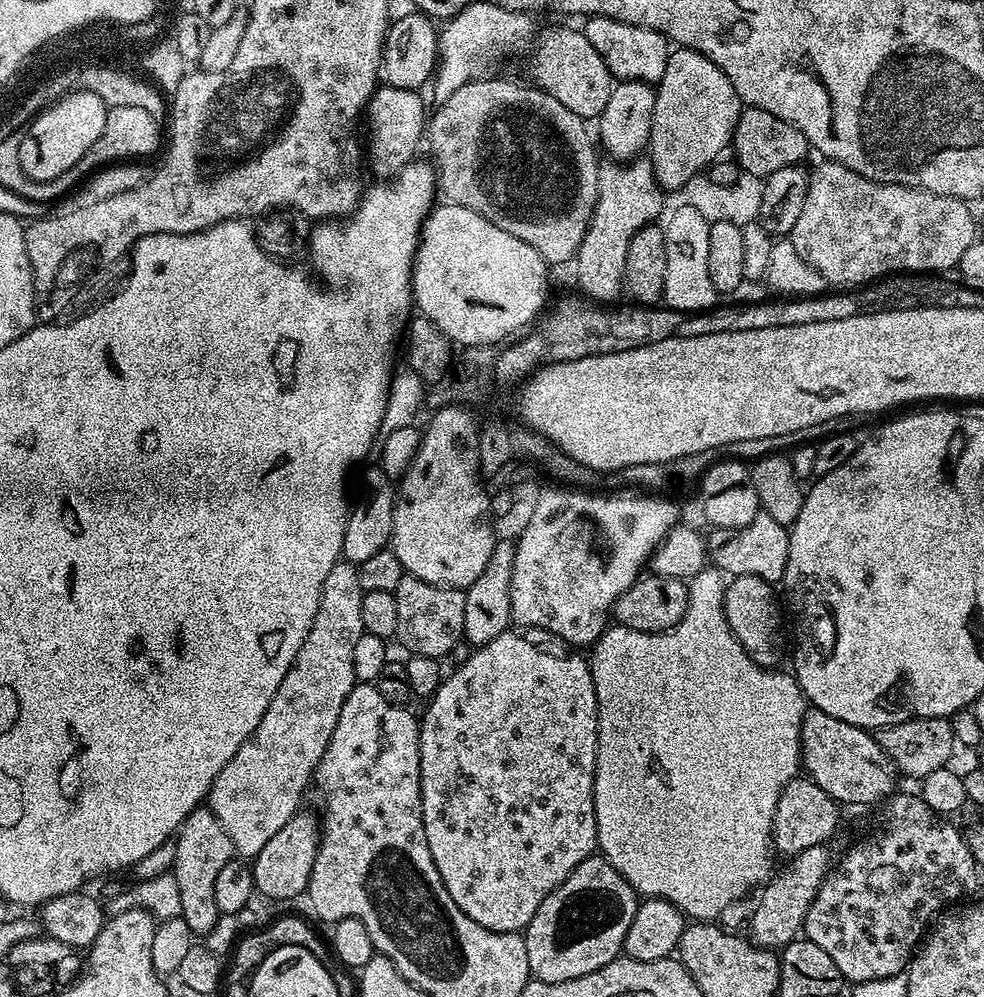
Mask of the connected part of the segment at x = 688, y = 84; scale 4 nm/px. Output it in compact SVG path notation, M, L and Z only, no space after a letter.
M677 47L669 53L666 72L655 89L648 158L656 181L669 192L705 171L725 153L744 105L725 72L692 48Z

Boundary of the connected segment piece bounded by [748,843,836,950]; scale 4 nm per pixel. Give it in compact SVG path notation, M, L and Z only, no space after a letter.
M827 843L810 846L794 856L788 866L773 875L761 889L758 904L750 922L749 937L760 948L769 950L783 949L790 941L797 939L803 929L806 914L816 900L821 882L831 872L836 862L836 853Z

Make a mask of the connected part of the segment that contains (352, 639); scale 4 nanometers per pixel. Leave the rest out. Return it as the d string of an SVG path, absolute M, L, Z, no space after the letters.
M337 562L330 570L330 574L326 574L326 582L322 582L322 598L318 606L318 614L314 618L310 634L306 634L306 642L302 642L302 646L298 650L298 654L294 658L286 678L282 678L282 686L278 686L278 694L274 694L266 714L262 714L262 722L258 722L258 730L254 730L254 734L241 746L238 754L234 754L234 758L230 758L230 762L226 762L226 766L222 766L222 774L218 774L218 778L214 778L214 782L208 791L206 807L212 811L214 818L218 818L218 822L222 822L222 830L226 830L226 834L230 834L230 842L233 849L241 857L254 858L257 856L262 850L262 846L266 846L266 842L270 842L270 838L274 838L274 834L278 834L278 830L282 830L282 826L286 826L286 822L290 822L290 818L296 815L301 807L300 799L303 798L304 791L307 790L308 784L310 788L313 783L318 762L322 758L322 754L326 754L326 746L330 742L330 734L334 734L334 726L338 726L338 714L342 714L342 702L346 702L346 694L350 694L352 687L358 683L354 672L354 646L357 645L359 636L365 633L362 626L362 598L365 592L358 582L356 569L357 565Z

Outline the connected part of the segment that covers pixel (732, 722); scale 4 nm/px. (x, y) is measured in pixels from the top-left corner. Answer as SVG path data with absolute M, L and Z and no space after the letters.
M706 566L698 575L692 577L688 589L688 609L674 630L669 630L663 634L616 630L613 636L611 634L601 636L591 649L591 652L593 651L592 656L590 655L594 690L596 691L596 705L598 706L598 750L596 751L596 777L594 778L594 814L596 815L596 842L599 851L604 859L610 862L610 866L614 866L614 870L618 870L618 874L622 874L622 878L626 878L626 882L630 882L632 889L641 897L670 902L692 922L715 921L717 918L720 918L716 916L722 915L735 900L742 899L751 888L759 889L773 875L772 856L774 857L774 845L772 843L772 823L774 822L774 810L778 806L778 798L782 789L790 781L797 779L802 772L800 735L802 734L802 722L804 721L804 713L806 711L804 691L798 686L795 675L789 674L787 671L785 671L786 673L780 672L781 670L776 668L763 668L761 664L757 664L756 661L752 660L748 651L742 646L742 642L738 642L738 638L734 638L724 613L724 590L726 584L723 579L721 581L720 579L722 579L722 573L715 566Z

